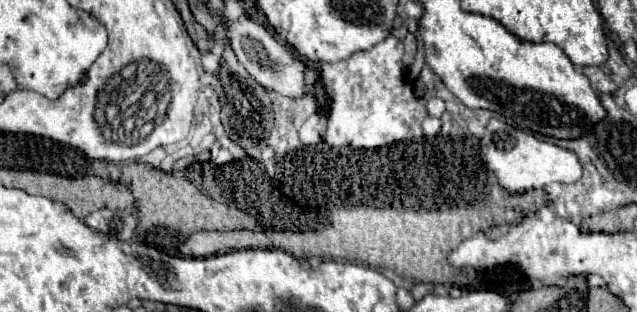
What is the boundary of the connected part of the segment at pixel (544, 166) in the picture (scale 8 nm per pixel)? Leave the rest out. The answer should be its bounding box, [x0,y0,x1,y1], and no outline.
[481,119,583,195]

